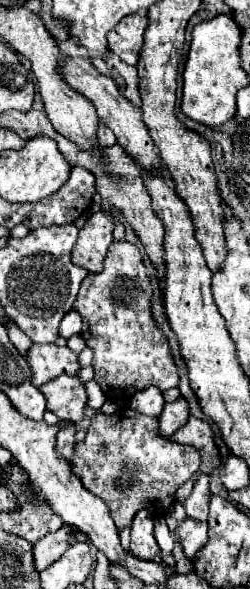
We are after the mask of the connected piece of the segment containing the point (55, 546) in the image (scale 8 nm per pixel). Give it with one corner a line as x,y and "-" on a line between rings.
69,524
61,526
55,534
41,538
33,546
33,556
35,556
35,564
37,564
39,572
43,568
51,566
57,558
61,558
63,552
67,552
67,548
71,544
79,544
79,542
85,542
85,540
87,540
87,536
81,534
77,528
71,528

